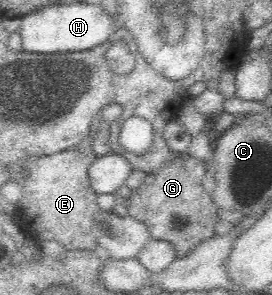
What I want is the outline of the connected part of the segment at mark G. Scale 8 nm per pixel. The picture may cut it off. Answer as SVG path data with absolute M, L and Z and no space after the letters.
M186 151L174 152L169 163L147 173L125 203L128 215L145 223L151 238L173 245L176 258L186 257L197 245L207 241L214 234L215 224L223 217L212 194L206 193L201 184L208 164L209 160L194 158Z

